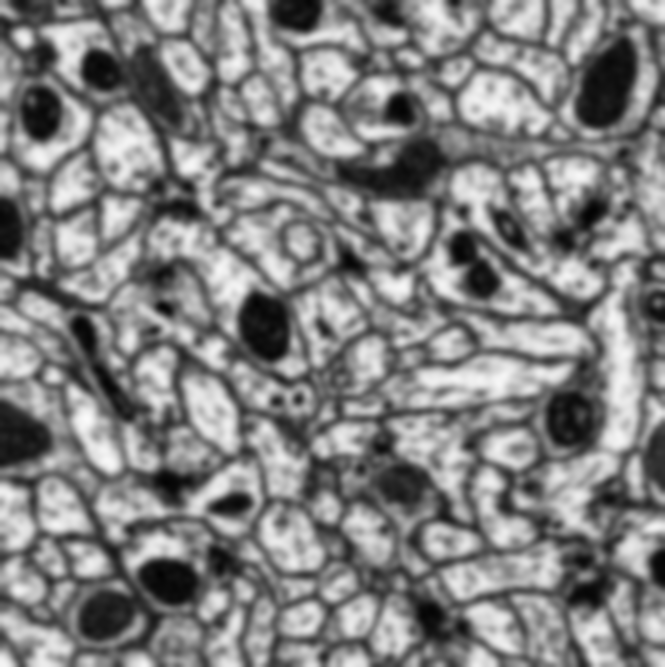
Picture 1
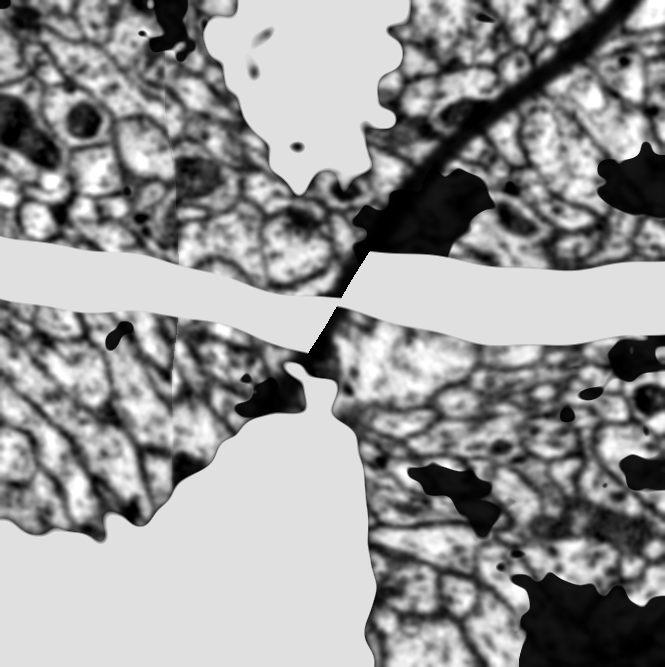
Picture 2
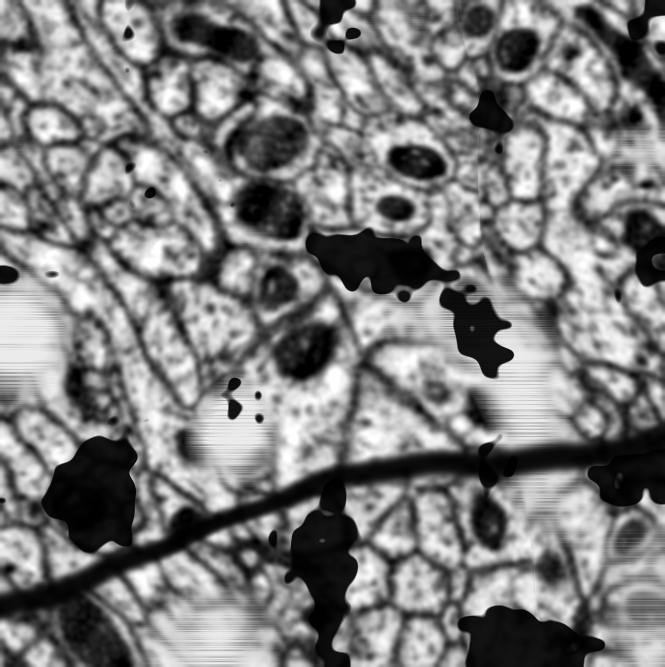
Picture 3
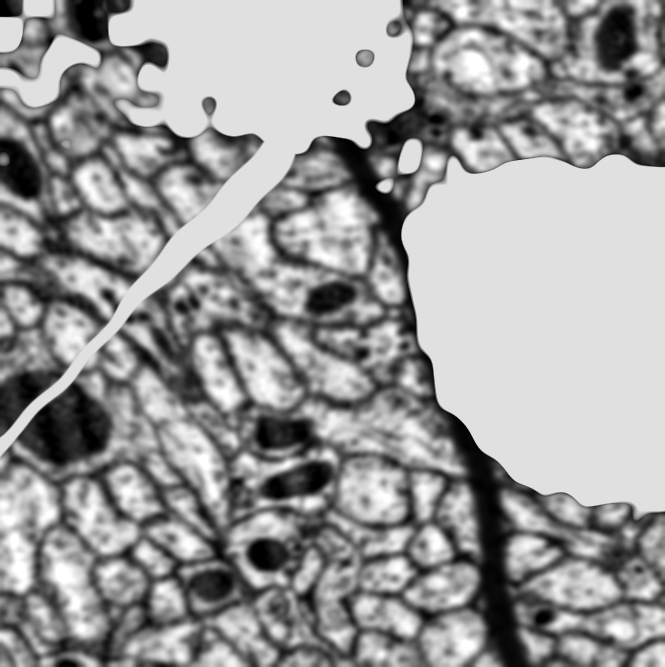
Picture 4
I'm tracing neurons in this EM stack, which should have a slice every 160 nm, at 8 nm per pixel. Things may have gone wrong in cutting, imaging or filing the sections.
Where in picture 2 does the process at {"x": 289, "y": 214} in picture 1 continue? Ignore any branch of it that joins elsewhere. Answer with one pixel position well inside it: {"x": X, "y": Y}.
{"x": 235, "y": 236}

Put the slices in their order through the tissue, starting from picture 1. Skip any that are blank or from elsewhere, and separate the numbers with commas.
1, 4, 2, 3

